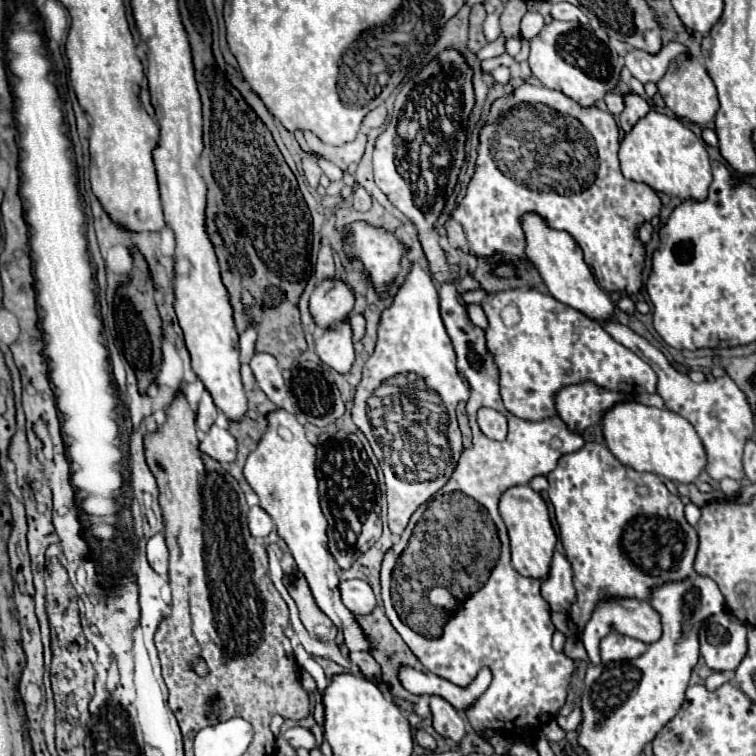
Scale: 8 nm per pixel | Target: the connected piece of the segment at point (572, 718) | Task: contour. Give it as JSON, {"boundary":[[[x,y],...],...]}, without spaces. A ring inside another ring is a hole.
{"boundary":[[[575,708],[567,718],[563,718],[563,716],[557,716],[557,724],[559,724],[559,728],[563,728],[565,732],[571,732],[571,730],[575,730],[577,726],[579,726],[579,722],[581,722],[581,710],[579,708]]]}

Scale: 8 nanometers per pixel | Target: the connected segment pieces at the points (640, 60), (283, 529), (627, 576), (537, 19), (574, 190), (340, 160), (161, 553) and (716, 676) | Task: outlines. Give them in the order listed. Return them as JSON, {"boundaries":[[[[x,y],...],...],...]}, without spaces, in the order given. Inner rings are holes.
{"boundaries":[[[[669,42],[663,46],[663,50],[655,56],[643,52],[643,50],[631,50],[627,56],[625,56],[625,66],[629,68],[629,72],[643,84],[647,82],[659,82],[663,78],[663,74],[667,72],[669,68],[669,62],[681,54],[681,52],[687,52],[687,48],[679,42]]],[[[275,410],[269,414],[269,428],[259,446],[249,454],[243,472],[261,500],[261,508],[273,518],[275,526],[279,528],[279,536],[287,542],[299,570],[305,574],[317,606],[335,622],[337,628],[343,628],[345,644],[349,650],[367,650],[369,644],[363,630],[357,626],[353,614],[345,608],[345,604],[339,604],[337,562],[327,548],[327,520],[319,504],[315,446],[307,442],[305,428],[299,424],[295,414],[287,410]]],[[[587,442],[583,448],[579,448],[577,452],[571,452],[571,454],[565,454],[561,456],[561,460],[557,462],[557,468],[547,476],[547,482],[549,482],[549,500],[555,508],[555,520],[557,520],[557,526],[559,526],[559,540],[563,542],[563,548],[565,548],[565,554],[567,558],[571,560],[573,564],[573,584],[575,584],[575,590],[577,590],[577,598],[569,610],[569,618],[575,622],[577,626],[577,636],[583,634],[583,628],[585,624],[589,622],[597,602],[603,602],[603,600],[613,600],[613,598],[637,598],[637,600],[649,600],[653,588],[661,586],[661,584],[667,584],[667,582],[677,582],[677,580],[685,580],[693,574],[693,560],[695,560],[695,554],[697,554],[697,530],[685,520],[683,516],[683,502],[679,496],[671,496],[671,492],[665,488],[663,480],[655,474],[643,474],[643,472],[635,472],[633,468],[627,468],[623,466],[613,454],[611,450],[605,446],[604,443]],[[639,486],[647,486],[649,488],[649,496],[639,496],[637,488]]],[[[527,12],[521,20],[521,28],[519,28],[519,34],[521,38],[525,40],[531,40],[533,36],[537,36],[541,32],[541,28],[545,26],[543,22],[543,16],[539,12]]],[[[525,82],[515,88],[513,94],[497,98],[485,120],[487,124],[479,130],[475,172],[467,184],[465,196],[455,204],[451,218],[445,222],[451,244],[457,246],[457,238],[451,234],[451,228],[461,224],[469,254],[487,258],[489,264],[493,264],[493,276],[515,278],[517,264],[527,260],[521,218],[525,214],[539,214],[549,228],[565,230],[573,236],[603,290],[627,294],[641,290],[645,250],[641,240],[635,238],[635,228],[659,214],[661,200],[647,184],[623,178],[617,158],[619,128],[613,114],[599,108],[583,108],[563,92]]],[[[305,130],[305,140],[309,144],[309,148],[317,154],[321,154],[323,158],[331,160],[331,162],[337,162],[343,170],[347,170],[347,166],[351,162],[357,162],[363,158],[363,152],[365,152],[365,144],[367,144],[367,136],[365,132],[359,132],[357,138],[353,142],[347,142],[343,146],[327,146],[325,142],[321,142],[317,136],[313,136],[313,132]]],[[[155,534],[147,542],[147,560],[149,560],[151,568],[161,576],[167,574],[167,558],[169,558],[169,552],[167,552],[167,546],[165,546],[165,536]]],[[[714,671],[705,681],[705,686],[709,691],[714,691],[725,682],[731,681],[734,678],[733,671],[716,672]]]]}

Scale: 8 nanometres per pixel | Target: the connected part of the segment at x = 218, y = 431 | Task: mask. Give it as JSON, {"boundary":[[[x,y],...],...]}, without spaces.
{"boundary":[[[213,424],[201,442],[201,450],[219,462],[233,462],[237,456],[237,442],[229,430]]]}

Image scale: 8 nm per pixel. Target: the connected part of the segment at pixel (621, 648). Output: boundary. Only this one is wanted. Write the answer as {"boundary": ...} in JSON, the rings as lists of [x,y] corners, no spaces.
{"boundary":[[[611,632],[601,640],[601,662],[615,662],[615,660],[633,660],[641,656],[647,646],[639,640],[633,640],[625,634]]]}

